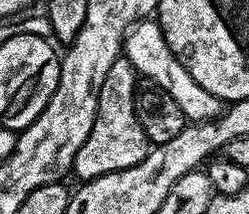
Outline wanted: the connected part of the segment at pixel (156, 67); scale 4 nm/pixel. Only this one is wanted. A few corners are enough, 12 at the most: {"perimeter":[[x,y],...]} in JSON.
{"perimeter":[[156,19],[130,27],[123,54],[163,86],[186,121],[212,120],[223,101],[171,54]]}

